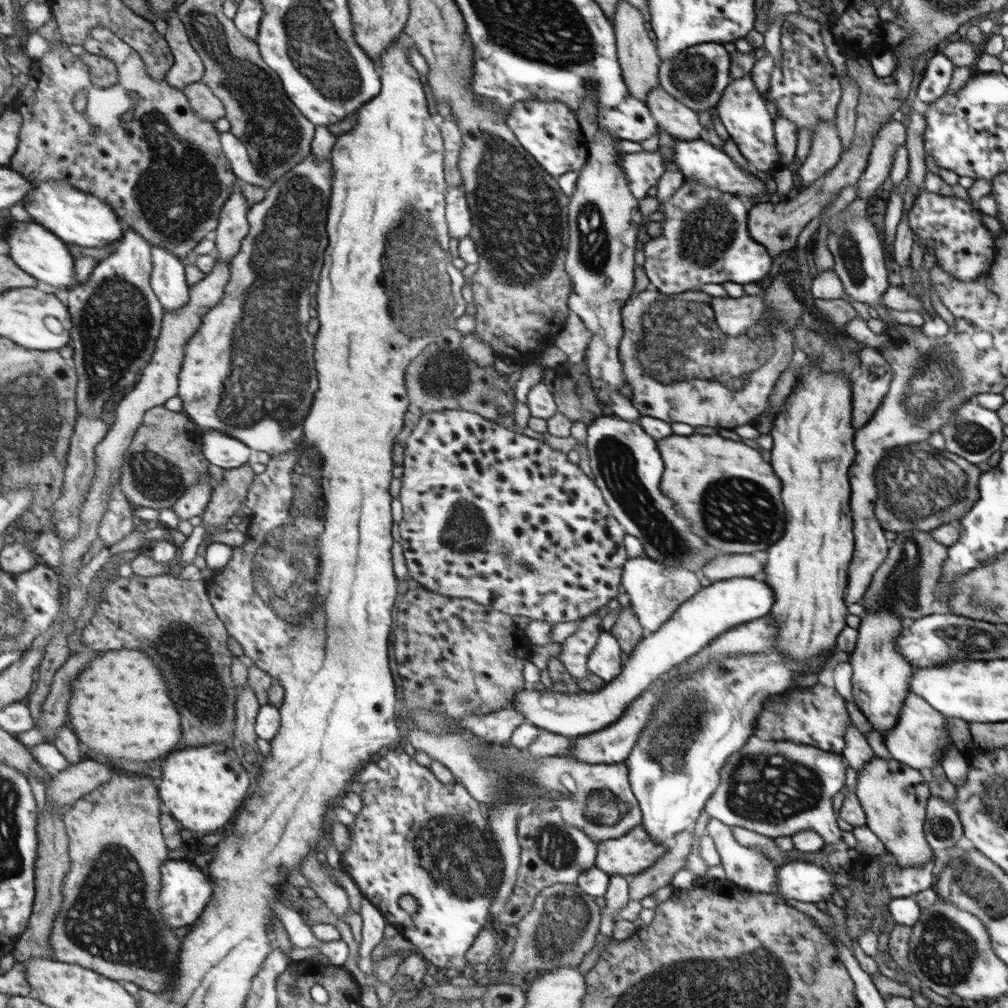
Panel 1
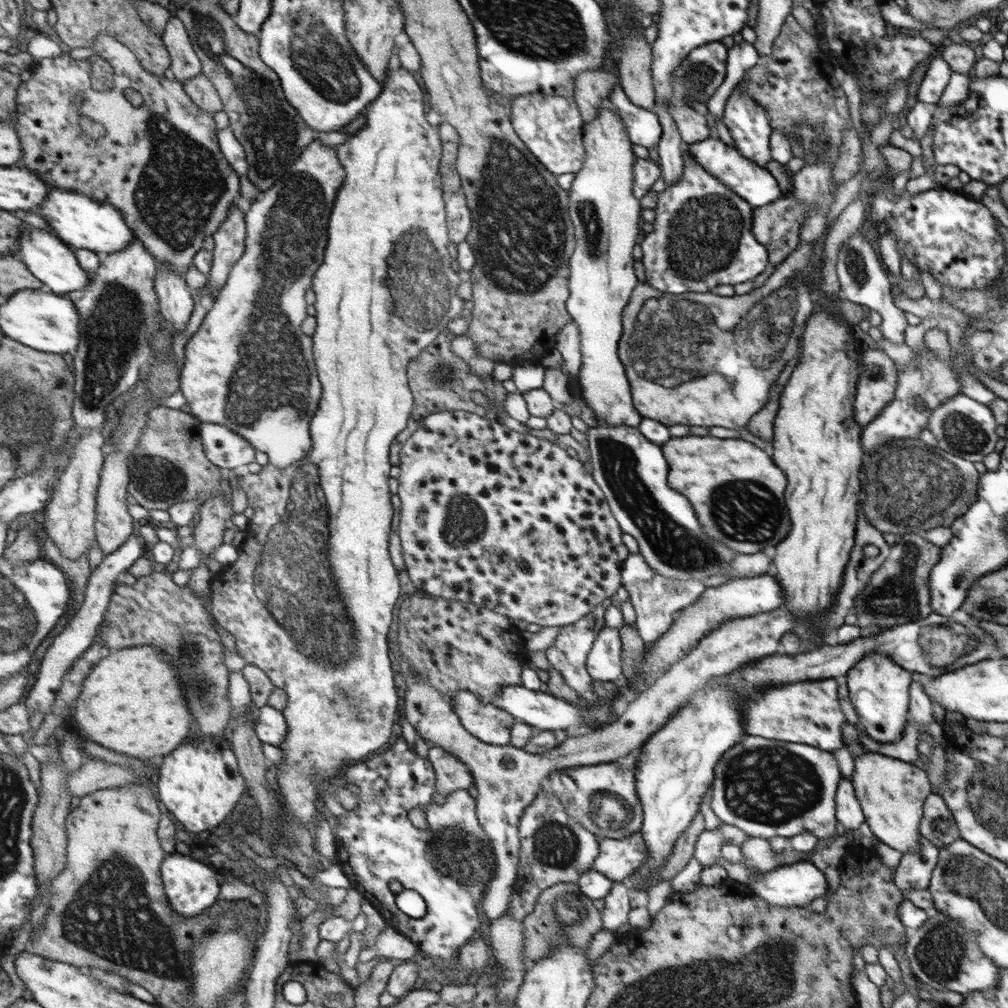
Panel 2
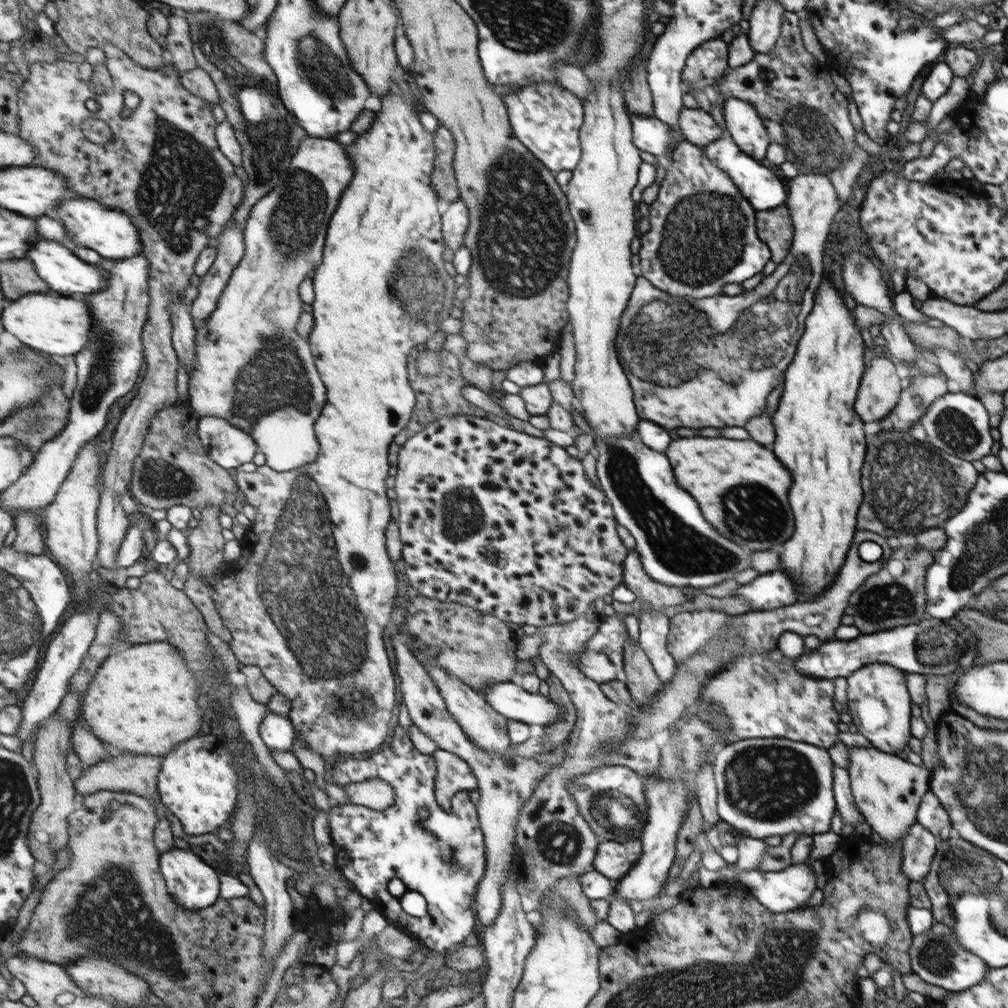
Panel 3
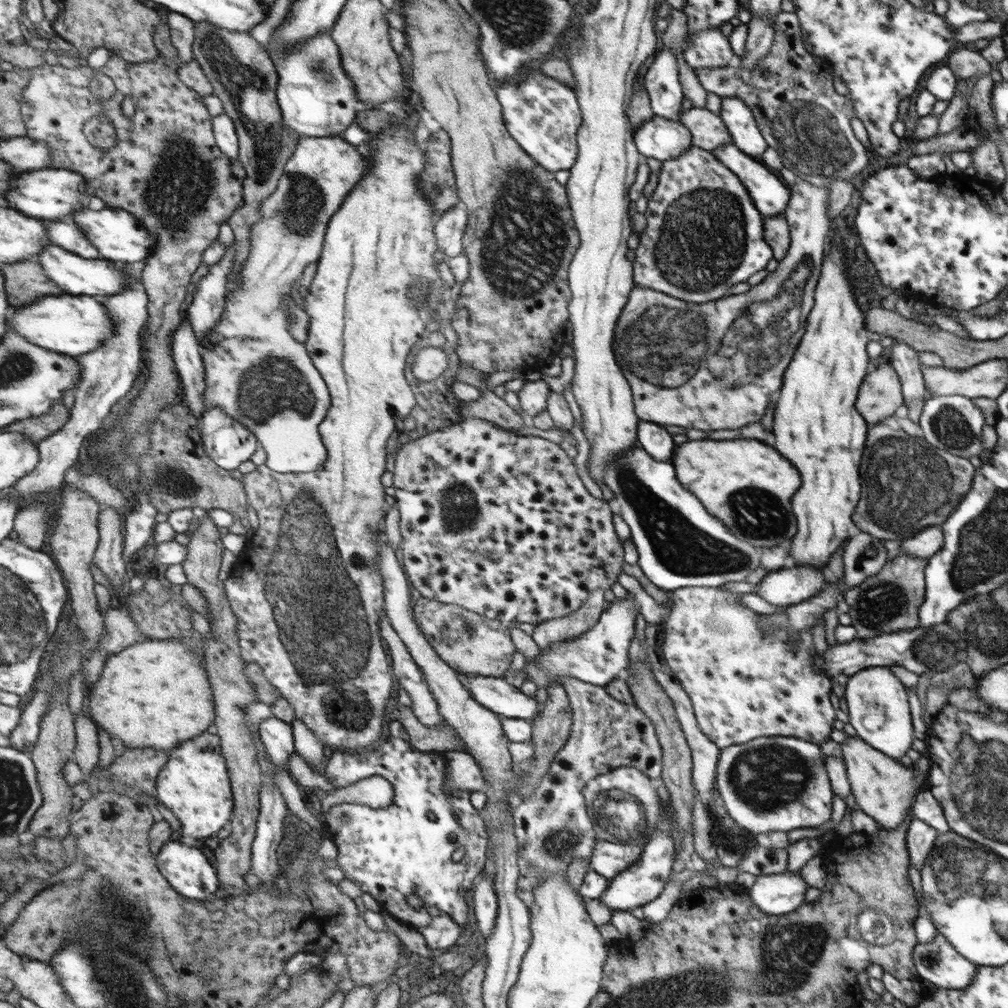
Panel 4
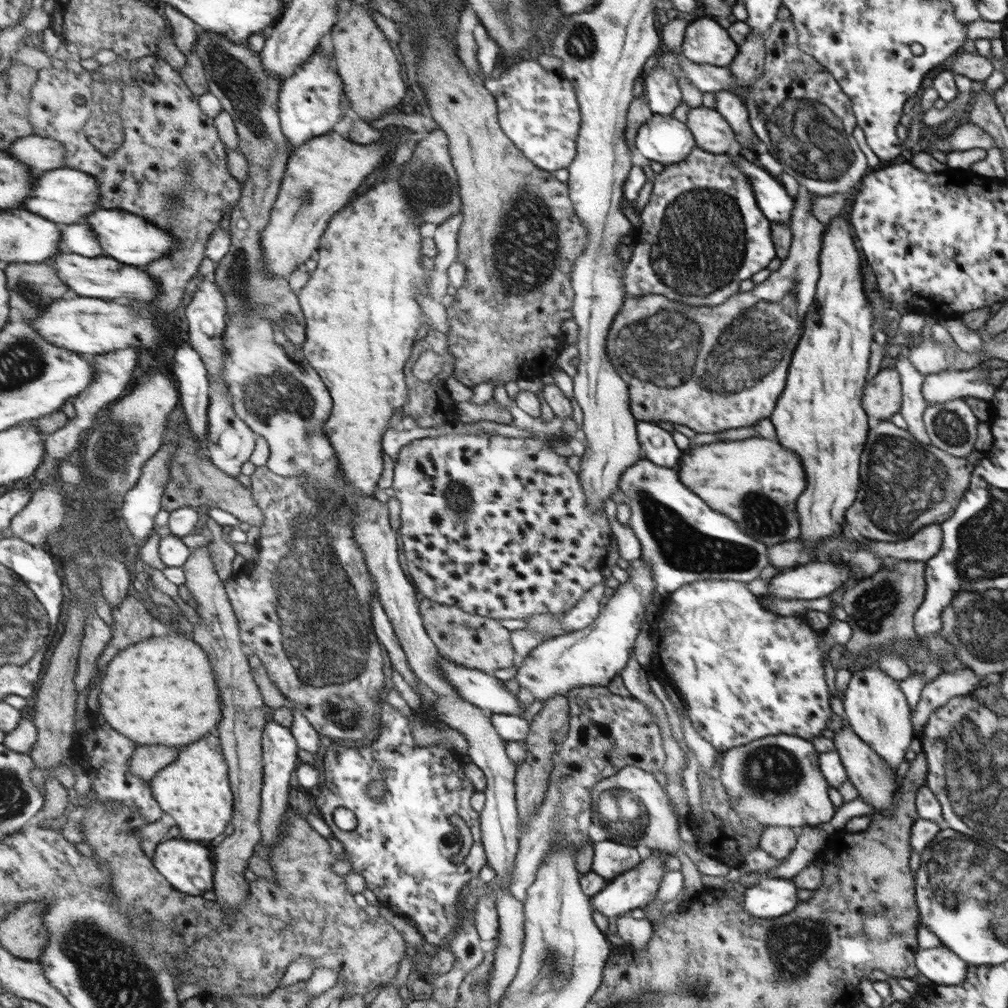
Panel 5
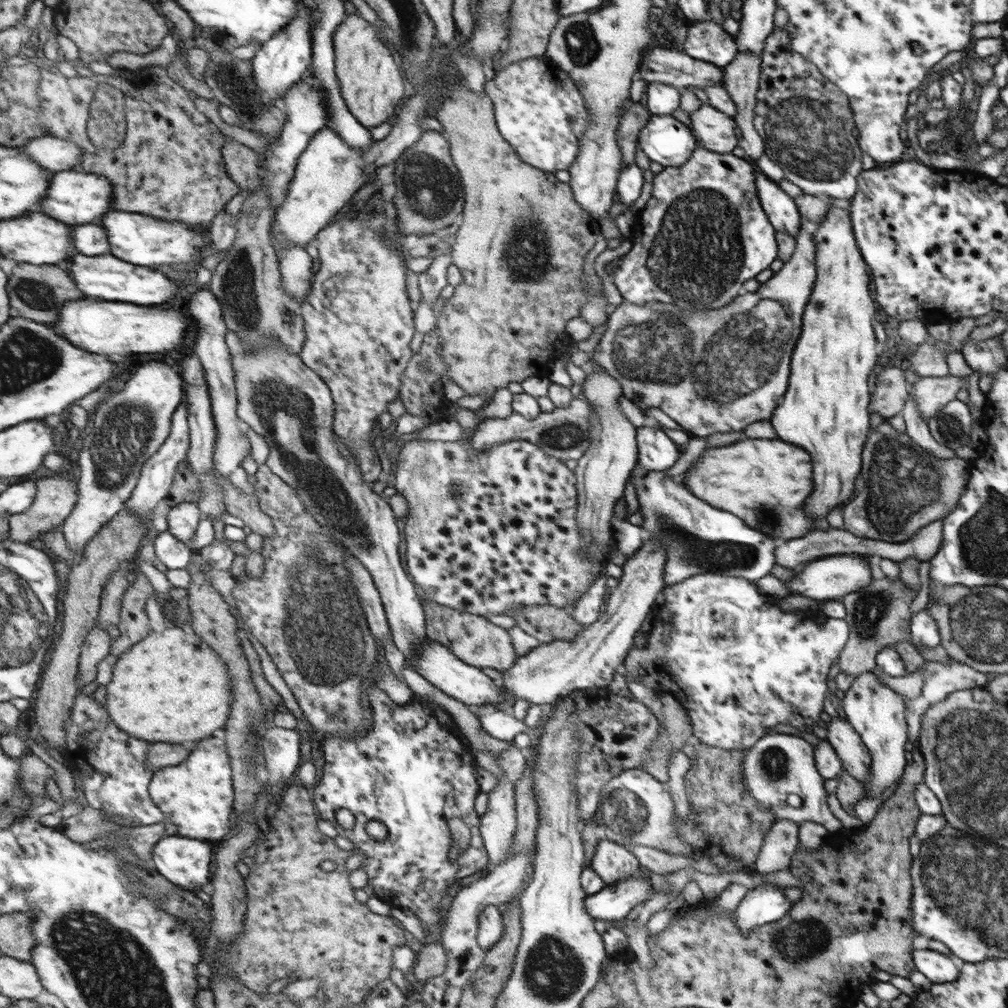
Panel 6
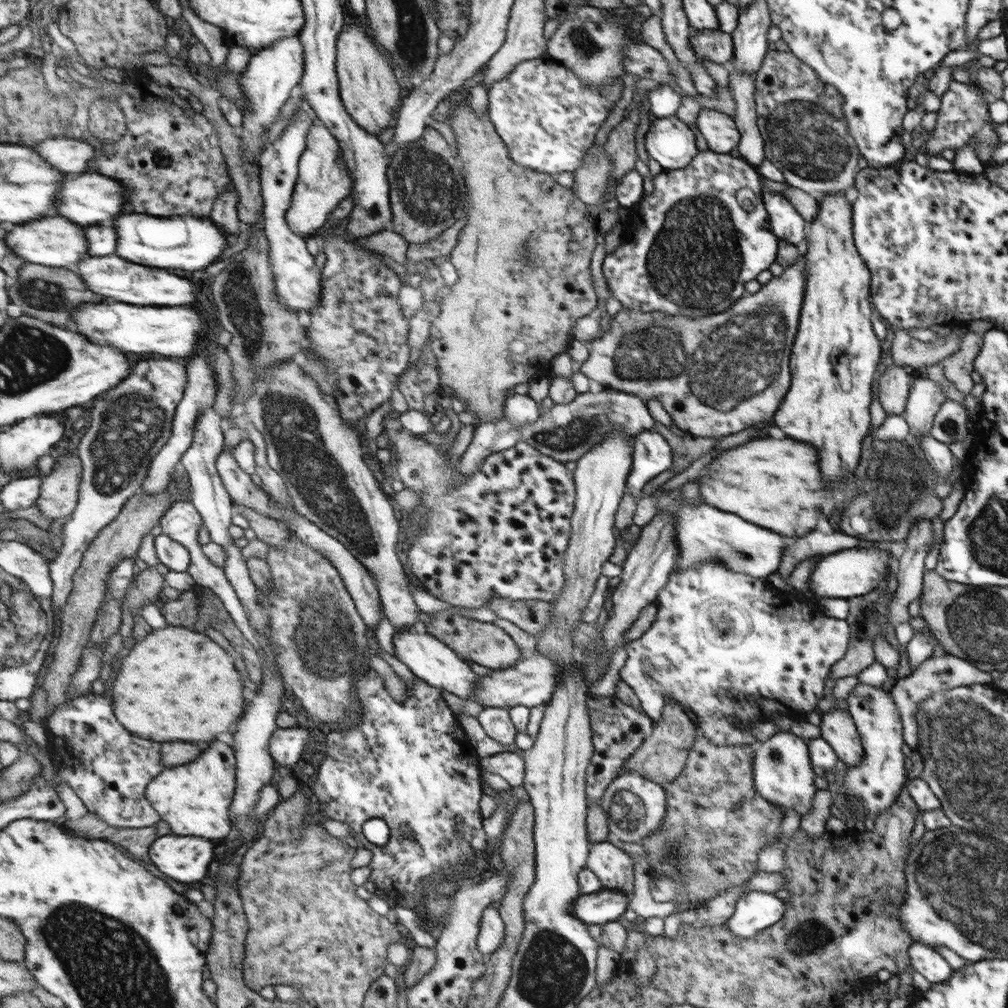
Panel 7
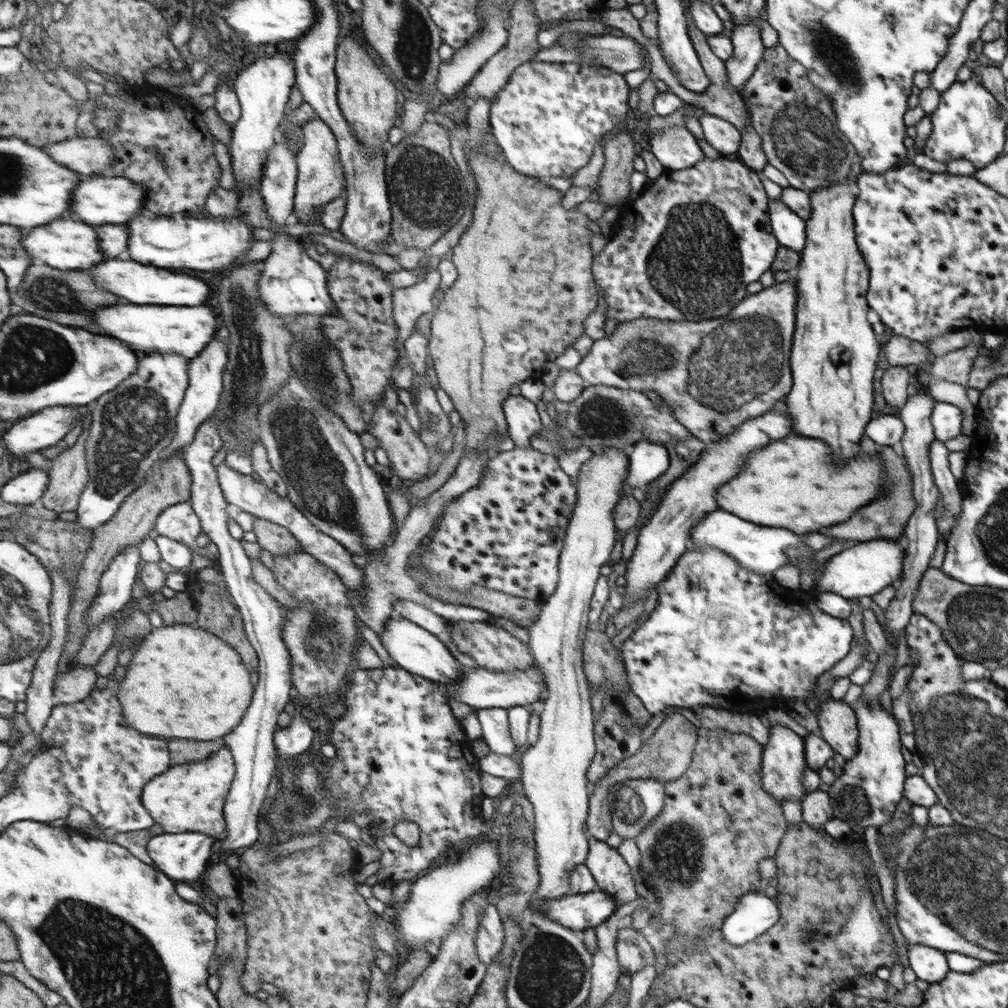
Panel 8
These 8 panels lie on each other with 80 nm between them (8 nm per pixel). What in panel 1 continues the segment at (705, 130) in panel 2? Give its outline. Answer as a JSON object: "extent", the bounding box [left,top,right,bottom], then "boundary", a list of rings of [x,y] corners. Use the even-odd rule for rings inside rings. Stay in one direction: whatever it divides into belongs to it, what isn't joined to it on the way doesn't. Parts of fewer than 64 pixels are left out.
{"extent":[645,88,704,140],"boundary":[[[662,88],[652,89],[645,103],[658,120],[658,130],[672,133],[680,140],[704,137],[704,127],[698,119],[697,111],[674,99]]]}

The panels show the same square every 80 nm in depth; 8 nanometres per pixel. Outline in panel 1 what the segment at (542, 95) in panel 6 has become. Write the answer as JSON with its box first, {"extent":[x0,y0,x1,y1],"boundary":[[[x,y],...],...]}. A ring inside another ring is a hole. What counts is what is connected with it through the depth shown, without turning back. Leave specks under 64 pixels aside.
{"extent":[509,99,589,178],"boundary":[[[528,99],[514,104],[509,116],[510,128],[521,145],[557,178],[565,172],[579,172],[589,158],[588,141],[580,129],[576,114],[562,101],[542,101]]]}

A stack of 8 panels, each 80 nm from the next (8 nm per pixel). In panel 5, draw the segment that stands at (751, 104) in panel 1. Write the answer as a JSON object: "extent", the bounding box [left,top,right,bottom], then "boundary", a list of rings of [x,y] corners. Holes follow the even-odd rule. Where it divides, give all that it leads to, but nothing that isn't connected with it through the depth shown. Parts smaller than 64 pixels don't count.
{"extent":[714,90,764,152],"boundary":[[[726,90],[714,93],[714,97],[716,98],[715,109],[730,123],[735,132],[736,146],[742,145],[752,152],[764,151],[760,138],[749,123],[749,111],[741,97]]]}

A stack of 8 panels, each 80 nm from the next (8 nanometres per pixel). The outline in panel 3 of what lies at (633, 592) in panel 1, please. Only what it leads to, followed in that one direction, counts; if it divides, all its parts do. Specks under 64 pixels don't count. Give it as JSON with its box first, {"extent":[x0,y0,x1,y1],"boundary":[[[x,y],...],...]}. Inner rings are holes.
{"extent":[625,549,688,684],"boundary":[[[630,549],[629,555],[626,556],[625,568],[629,576],[625,579],[625,585],[636,594],[642,604],[642,614],[639,622],[639,645],[649,658],[653,669],[663,684],[670,684],[677,671],[677,665],[672,655],[667,651],[667,636],[669,633],[670,618],[664,615],[664,608],[667,606],[678,606],[687,601],[687,594],[683,591],[688,587],[666,586],[660,584],[652,578],[645,576],[644,566],[640,560],[638,551]]]}

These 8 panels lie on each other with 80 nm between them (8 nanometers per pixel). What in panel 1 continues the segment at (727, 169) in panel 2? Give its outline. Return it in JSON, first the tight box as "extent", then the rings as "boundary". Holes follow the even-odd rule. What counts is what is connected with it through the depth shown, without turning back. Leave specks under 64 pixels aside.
{"extent":[673,137,766,196],"boundary":[[[704,137],[700,139],[677,139],[675,144],[675,160],[673,160],[680,168],[685,182],[688,179],[696,179],[698,184],[695,189],[700,186],[712,187],[720,189],[722,192],[743,194],[744,196],[766,196],[766,184],[764,180],[755,175],[755,171],[751,173],[744,171],[734,163],[734,160],[726,152],[722,152],[720,148],[704,142]]]}

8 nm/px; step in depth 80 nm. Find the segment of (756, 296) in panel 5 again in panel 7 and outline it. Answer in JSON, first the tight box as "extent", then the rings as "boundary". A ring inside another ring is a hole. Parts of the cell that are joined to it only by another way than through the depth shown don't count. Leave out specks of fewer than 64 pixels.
{"extent":[575,241,808,438],"boundary":[[[805,241],[801,244],[799,259],[792,266],[780,277],[772,277],[756,294],[742,296],[730,312],[692,318],[622,309],[612,320],[610,329],[590,342],[588,360],[576,365],[575,370],[602,386],[634,393],[643,401],[659,400],[674,424],[690,432],[692,437],[722,438],[772,421],[772,414],[779,409],[778,404],[790,388],[790,350],[798,332],[808,271],[803,251]]]}

